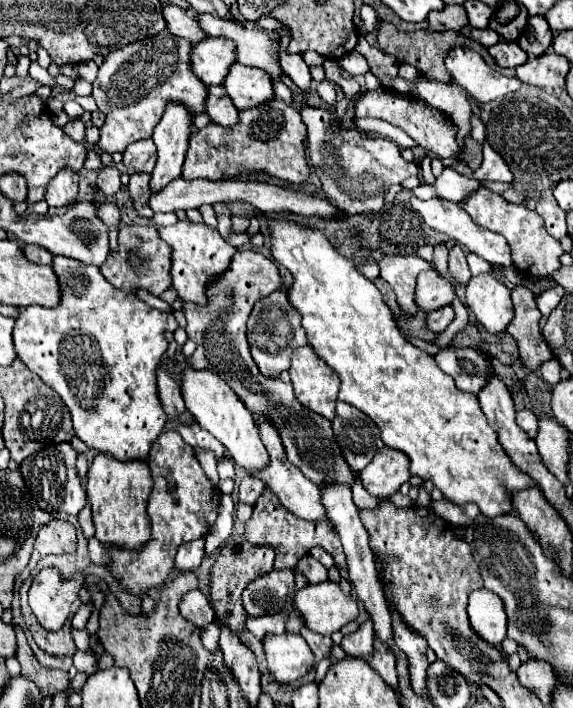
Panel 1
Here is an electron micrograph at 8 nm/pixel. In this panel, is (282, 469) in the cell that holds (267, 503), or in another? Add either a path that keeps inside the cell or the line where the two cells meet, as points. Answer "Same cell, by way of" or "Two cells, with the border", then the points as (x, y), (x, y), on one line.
Two cells, with the border (267, 487), (272, 489), (272, 492), (280, 499), (282, 506), (298, 518), (308, 522), (329, 525), (330, 528), (334, 528)

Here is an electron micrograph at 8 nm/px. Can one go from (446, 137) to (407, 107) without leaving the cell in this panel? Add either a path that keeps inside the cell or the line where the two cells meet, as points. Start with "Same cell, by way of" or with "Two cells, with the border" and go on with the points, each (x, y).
Same cell, by way of (425, 121)

